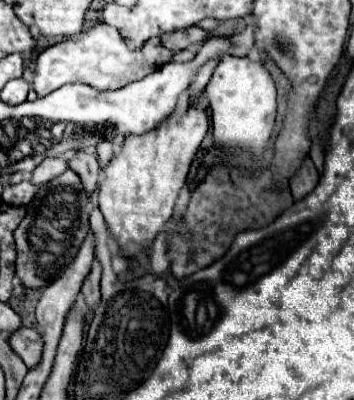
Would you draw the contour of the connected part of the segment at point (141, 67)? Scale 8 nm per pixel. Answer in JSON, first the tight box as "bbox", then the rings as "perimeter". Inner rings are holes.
{"bbox":[31,22,175,96],"perimeter":[[[103,22],[43,50],[37,56],[35,78],[31,86],[37,92],[37,96],[47,96],[49,92],[69,82],[85,82],[99,90],[107,90],[107,88],[113,90],[133,80],[145,78],[147,74],[155,72],[159,66],[171,62],[173,54],[175,54],[173,50],[163,46],[161,38],[149,38],[141,48],[129,48],[125,36],[117,28]]]}

